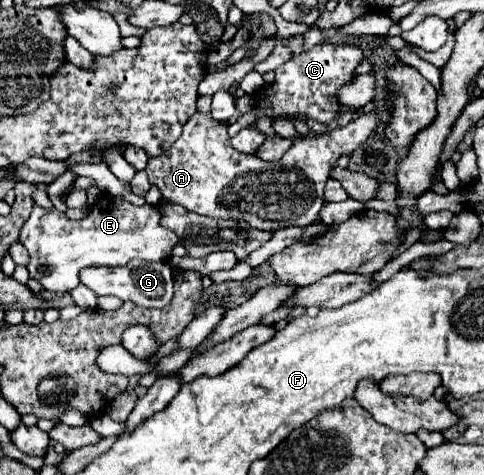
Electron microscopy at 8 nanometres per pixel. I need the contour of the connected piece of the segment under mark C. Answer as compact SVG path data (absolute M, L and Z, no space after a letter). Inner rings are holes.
M301 36L283 38L283 46L293 52L291 60L275 70L275 82L263 86L253 94L257 120L267 116L271 120L291 120L307 122L317 120L329 124L341 116L341 106L337 102L337 90L355 78L355 68L365 58L363 48L355 44L331 44L319 42L311 50L305 50Z

